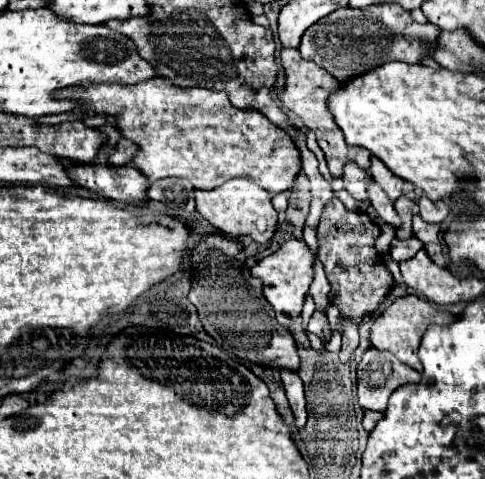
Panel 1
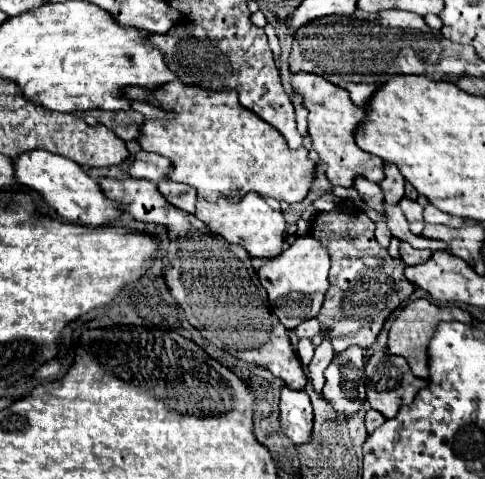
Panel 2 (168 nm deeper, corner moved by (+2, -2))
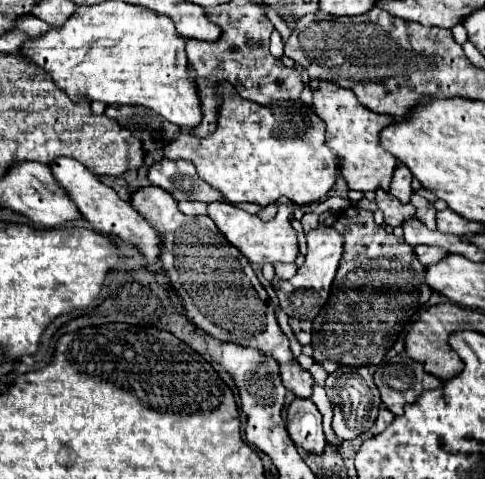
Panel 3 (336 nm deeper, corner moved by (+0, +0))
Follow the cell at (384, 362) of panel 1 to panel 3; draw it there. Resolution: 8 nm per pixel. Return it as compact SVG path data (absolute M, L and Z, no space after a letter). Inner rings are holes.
M406 354L380 362L374 372L374 382L384 406L396 416L402 414L404 404L416 402L424 390L434 390L442 384L440 378L426 374L422 364L410 360Z

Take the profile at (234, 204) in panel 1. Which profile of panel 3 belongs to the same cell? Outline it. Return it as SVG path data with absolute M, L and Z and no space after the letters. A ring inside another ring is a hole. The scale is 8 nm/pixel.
M210 202L208 216L214 220L218 230L226 236L226 240L234 244L250 262L256 262L256 264L294 262L298 254L298 240L296 240L294 228L290 226L290 208L286 204L278 206L278 212L272 220L262 220L258 214L250 214L226 202Z

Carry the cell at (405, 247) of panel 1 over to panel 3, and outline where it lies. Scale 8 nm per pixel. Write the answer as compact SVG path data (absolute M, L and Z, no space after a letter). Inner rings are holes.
M414 246L414 252L416 252L416 258L424 266L430 266L430 264L442 260L442 256L446 256L446 250L436 248L436 246Z

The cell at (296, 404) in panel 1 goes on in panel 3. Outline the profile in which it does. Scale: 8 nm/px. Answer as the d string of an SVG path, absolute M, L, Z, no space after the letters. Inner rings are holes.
M296 398L286 408L286 430L292 442L306 452L324 452L326 440L322 430L322 414L310 398Z

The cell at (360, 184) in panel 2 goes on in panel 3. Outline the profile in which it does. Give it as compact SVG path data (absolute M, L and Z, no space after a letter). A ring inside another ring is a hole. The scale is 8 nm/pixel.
M380 188L376 190L376 204L384 214L384 224L388 226L400 226L400 222L414 216L414 208L410 204L398 202L390 192L384 192Z

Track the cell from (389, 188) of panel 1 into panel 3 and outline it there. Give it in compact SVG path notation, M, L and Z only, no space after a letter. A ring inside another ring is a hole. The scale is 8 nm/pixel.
M400 162L394 170L394 176L392 176L392 184L390 184L390 194L396 196L400 202L408 202L410 196L412 196L412 172Z

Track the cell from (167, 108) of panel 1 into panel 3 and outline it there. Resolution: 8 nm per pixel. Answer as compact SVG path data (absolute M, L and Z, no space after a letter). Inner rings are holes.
M228 90L224 92L222 106L218 108L218 128L210 136L198 138L188 130L180 130L176 138L170 140L162 150L170 160L190 160L196 166L198 176L212 188L216 188L230 204L256 202L266 206L270 202L276 202L280 196L286 196L294 204L310 204L326 196L338 172L338 156L330 148L326 148L324 126L320 118L316 118L312 106L306 106L304 102L276 102L260 106L238 98L238 94Z

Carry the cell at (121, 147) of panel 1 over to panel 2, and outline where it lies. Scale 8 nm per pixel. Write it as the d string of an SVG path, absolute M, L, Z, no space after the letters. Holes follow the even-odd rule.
M142 150L136 154L136 160L128 172L132 178L144 178L150 182L160 182L160 180L168 178L170 170L172 170L172 164L168 158Z

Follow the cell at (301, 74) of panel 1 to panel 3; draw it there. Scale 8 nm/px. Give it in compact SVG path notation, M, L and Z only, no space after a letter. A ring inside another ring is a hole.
M310 80L310 88L314 94L312 108L314 108L316 116L326 124L326 146L332 148L336 152L336 156L340 158L338 170L340 170L340 176L346 180L348 188L360 190L360 192L368 192L368 190L376 190L376 188L388 190L392 172L394 172L398 160L378 146L378 134L384 126L392 124L394 118L386 116L386 114L370 112L356 100L352 90L340 88L334 82Z

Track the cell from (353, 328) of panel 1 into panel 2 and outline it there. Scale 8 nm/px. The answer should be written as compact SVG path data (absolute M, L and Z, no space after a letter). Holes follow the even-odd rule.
M348 348L336 354L326 368L324 398L334 408L336 416L352 418L356 412L366 410L366 388L364 388L364 350Z

